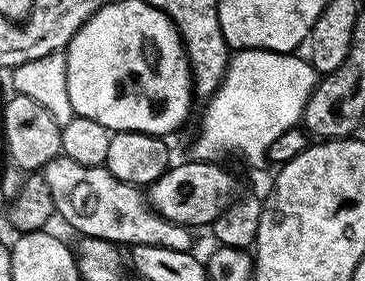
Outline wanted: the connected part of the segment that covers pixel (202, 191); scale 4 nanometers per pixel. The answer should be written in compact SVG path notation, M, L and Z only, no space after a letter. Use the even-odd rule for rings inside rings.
M185 160L180 166L172 165L149 187L151 209L165 220L188 228L210 227L215 218L221 212L225 212L237 197L234 176L219 166L221 165L214 161L197 162L192 160Z

